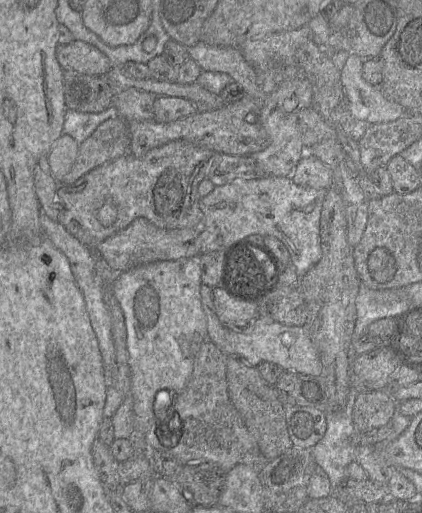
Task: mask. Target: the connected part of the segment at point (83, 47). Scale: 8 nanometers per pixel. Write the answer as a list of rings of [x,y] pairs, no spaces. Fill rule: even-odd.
[[[73,40],[69,44],[59,44],[56,57],[64,70],[74,70],[89,76],[102,76],[113,64],[98,48],[84,41]]]

